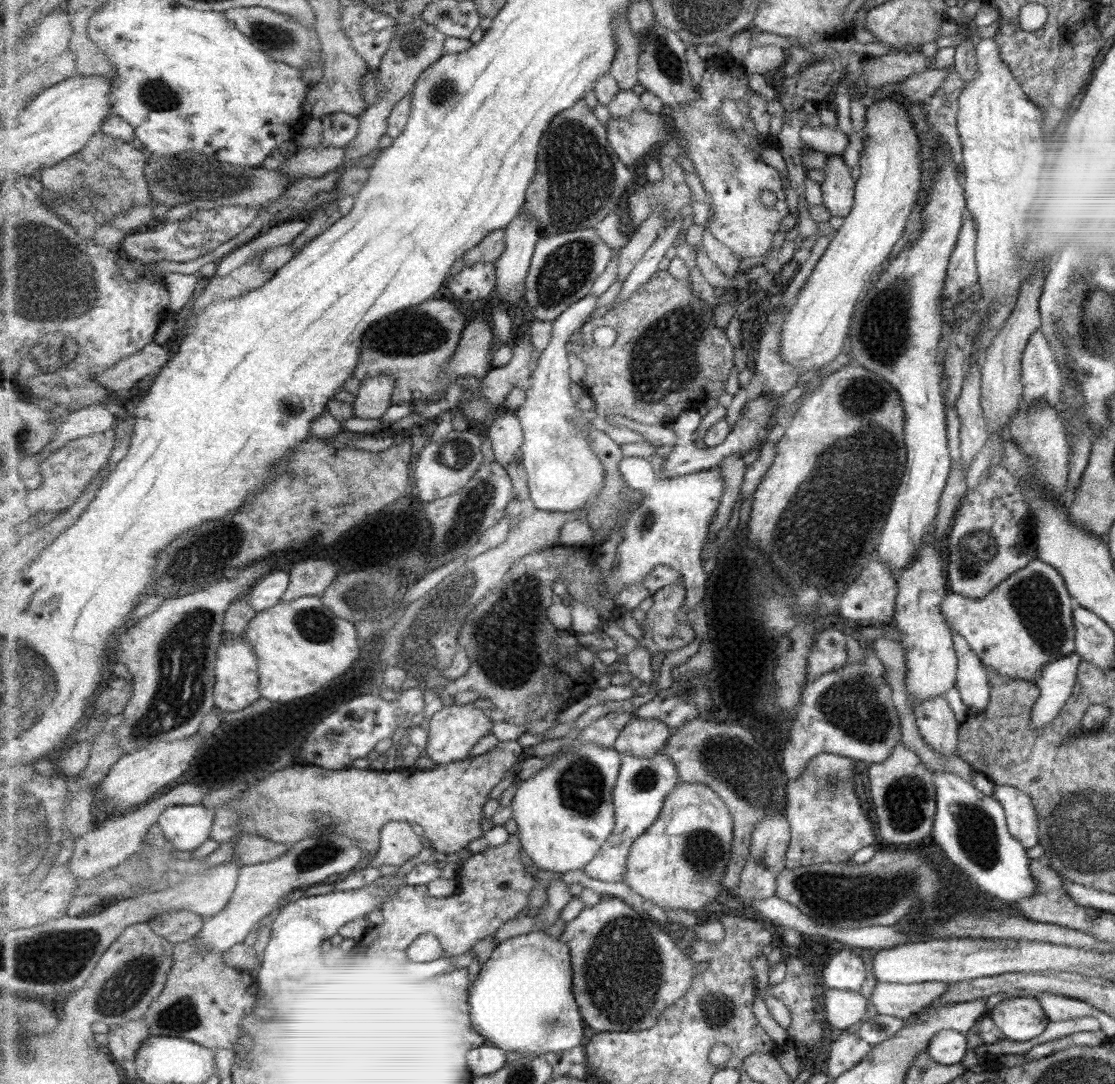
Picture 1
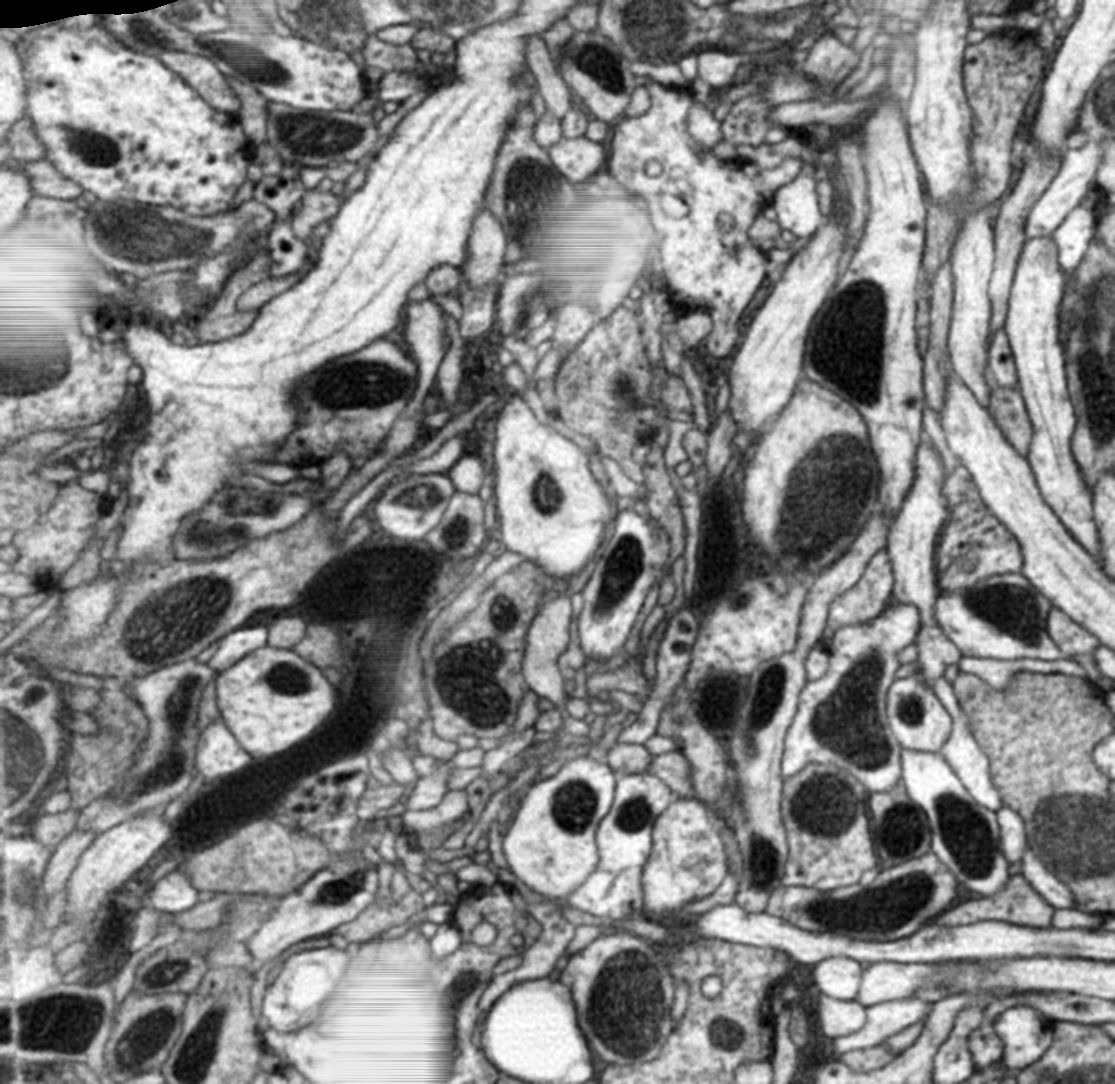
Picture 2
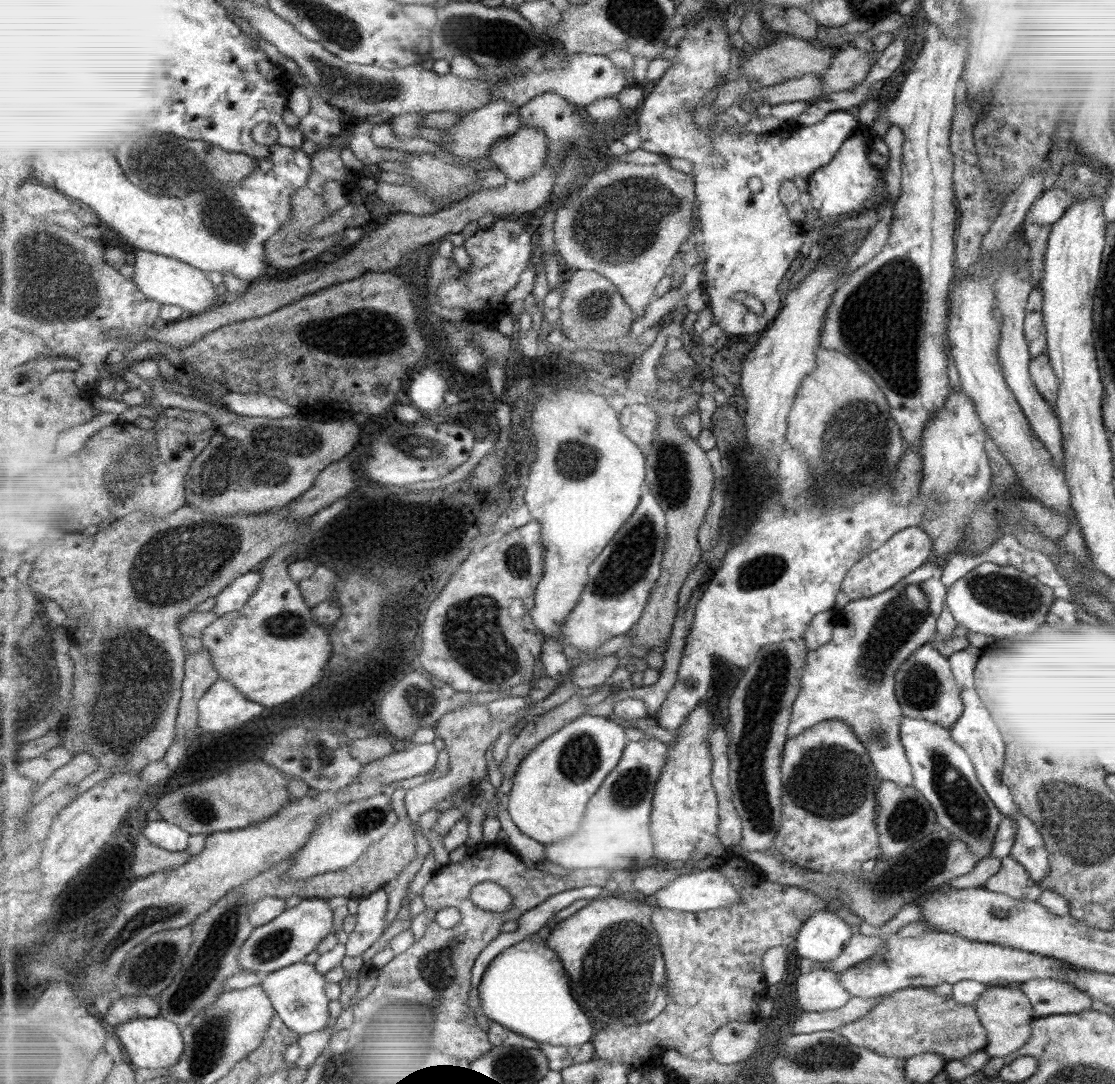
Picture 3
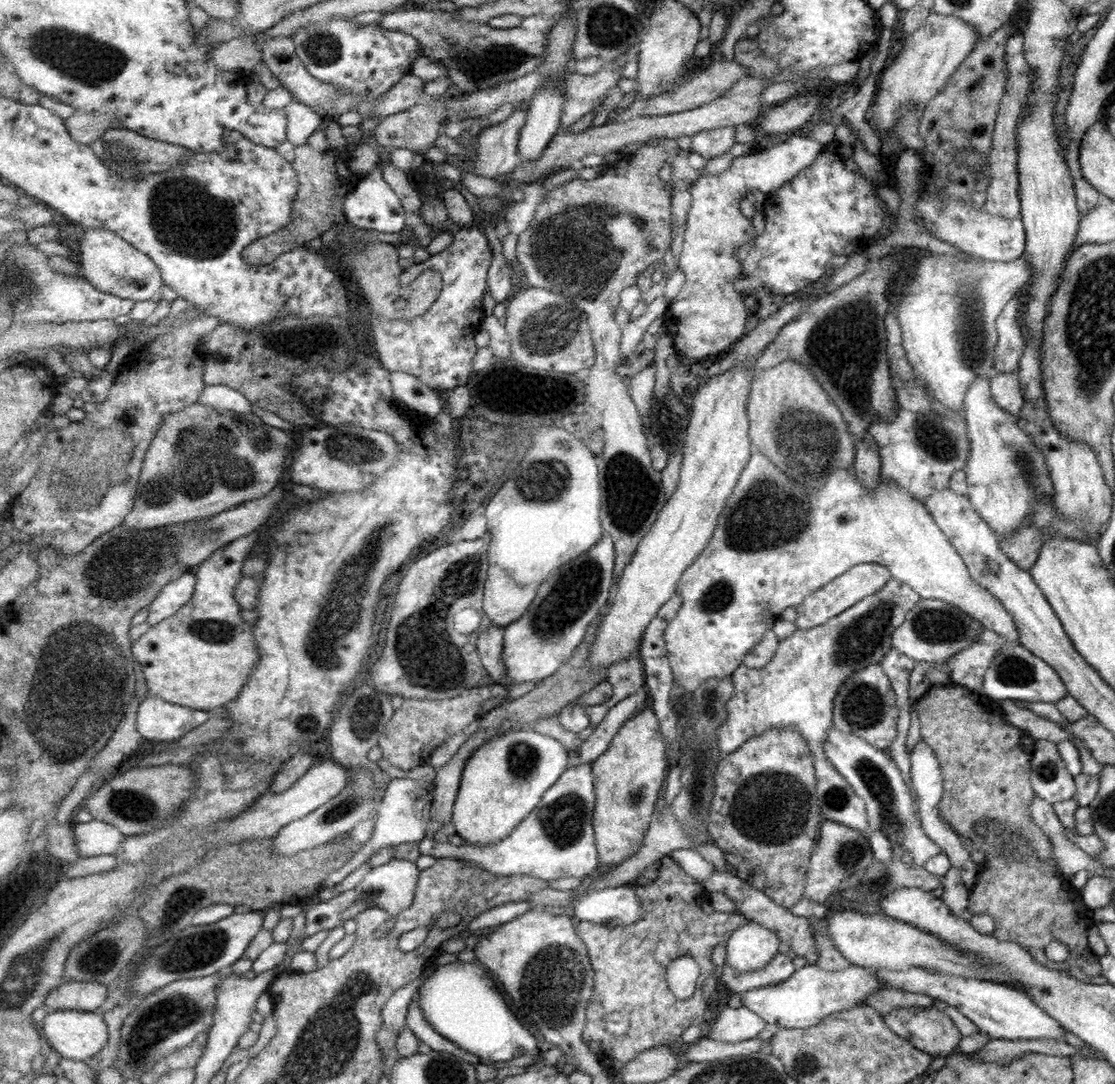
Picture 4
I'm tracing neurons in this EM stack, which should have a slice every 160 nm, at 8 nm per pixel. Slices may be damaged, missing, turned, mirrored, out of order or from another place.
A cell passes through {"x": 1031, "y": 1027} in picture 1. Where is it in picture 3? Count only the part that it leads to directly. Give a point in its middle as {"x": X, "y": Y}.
{"x": 1007, "y": 1014}

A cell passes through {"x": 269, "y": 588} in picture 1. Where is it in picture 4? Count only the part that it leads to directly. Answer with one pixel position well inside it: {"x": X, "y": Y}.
{"x": 178, "y": 594}

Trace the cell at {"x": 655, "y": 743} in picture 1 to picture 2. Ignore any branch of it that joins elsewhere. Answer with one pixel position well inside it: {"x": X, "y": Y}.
{"x": 627, "y": 759}

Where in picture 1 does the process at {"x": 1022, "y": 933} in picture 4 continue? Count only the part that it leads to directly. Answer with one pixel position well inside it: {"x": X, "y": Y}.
{"x": 1094, "y": 833}

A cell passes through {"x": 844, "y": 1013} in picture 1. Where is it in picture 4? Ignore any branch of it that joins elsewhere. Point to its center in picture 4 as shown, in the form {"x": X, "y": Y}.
{"x": 738, "y": 1024}

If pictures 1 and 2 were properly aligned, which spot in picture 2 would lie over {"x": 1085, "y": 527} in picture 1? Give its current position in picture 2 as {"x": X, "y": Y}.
{"x": 1064, "y": 535}

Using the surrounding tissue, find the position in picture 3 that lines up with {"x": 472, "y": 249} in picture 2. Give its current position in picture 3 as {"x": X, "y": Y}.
{"x": 511, "y": 207}

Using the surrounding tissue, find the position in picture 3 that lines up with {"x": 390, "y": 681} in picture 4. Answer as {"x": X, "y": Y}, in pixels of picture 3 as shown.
{"x": 443, "y": 669}

